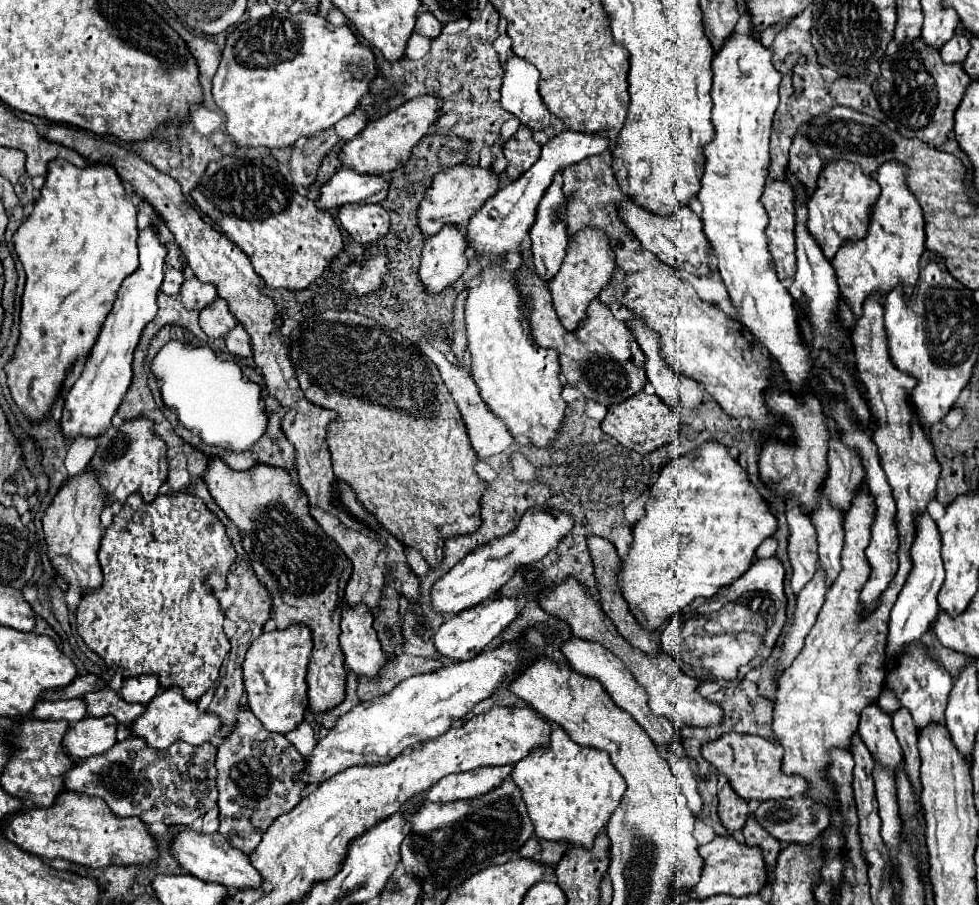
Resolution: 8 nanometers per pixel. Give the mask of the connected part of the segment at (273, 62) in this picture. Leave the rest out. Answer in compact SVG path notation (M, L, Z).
M275 11L267 19L239 23L227 35L223 57L213 77L213 99L225 113L227 131L237 145L281 149L291 147L299 137L317 135L353 113L375 75L377 67L371 47L359 43L349 27L333 27L327 19L313 13Z

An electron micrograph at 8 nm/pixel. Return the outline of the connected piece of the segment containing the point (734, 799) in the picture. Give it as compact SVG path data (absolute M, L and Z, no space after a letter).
M725 785L719 791L717 815L719 815L721 823L723 823L723 827L733 835L735 831L743 829L743 825L747 821L747 815L749 815L749 807L741 797L737 797L737 793L731 791L729 785Z

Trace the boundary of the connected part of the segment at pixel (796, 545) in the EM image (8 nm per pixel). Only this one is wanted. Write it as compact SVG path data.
M797 505L787 511L789 525L789 545L787 555L791 563L791 591L797 595L815 575L817 571L817 539L811 517L805 517Z

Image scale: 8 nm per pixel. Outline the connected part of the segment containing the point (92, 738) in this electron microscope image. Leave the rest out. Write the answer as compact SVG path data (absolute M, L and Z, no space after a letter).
M85 717L69 725L61 747L73 759L87 759L115 745L115 717Z

